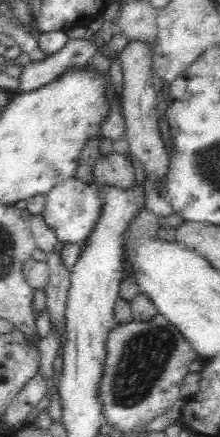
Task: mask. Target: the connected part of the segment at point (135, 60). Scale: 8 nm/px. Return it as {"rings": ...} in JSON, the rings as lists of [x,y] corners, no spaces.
{"rings":[[[130,40],[130,42],[119,50],[117,57],[120,59],[123,72],[123,117],[125,118],[125,137],[129,149],[145,169],[146,175],[150,175],[154,184],[158,179],[166,177],[169,161],[162,134],[158,127],[159,114],[156,110],[156,91],[154,86],[153,48],[150,43],[142,40]]]}

